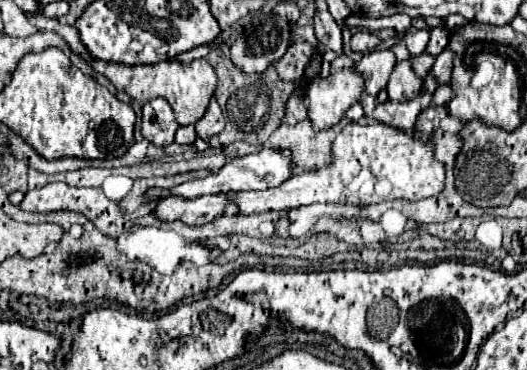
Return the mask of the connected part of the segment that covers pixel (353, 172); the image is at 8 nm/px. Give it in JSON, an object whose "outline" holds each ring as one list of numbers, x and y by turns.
{"outline":[[347,123,331,147,331,163,305,171,301,175,291,177,291,181,285,181,283,185,275,189,265,191,247,191,247,193,235,193,235,205,239,207,241,215,251,213,263,213,263,211,281,211,281,209,297,209,303,205,315,205,315,203,327,203,327,205,373,205,383,201,395,201,395,199,407,199,407,201,421,201,427,197,433,197,445,189,445,165,435,159,435,147,431,139,421,139,415,135,417,129,401,131,395,127,389,127,385,123,371,123,371,125,359,125,359,123]]}

